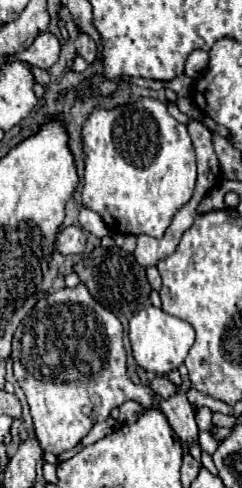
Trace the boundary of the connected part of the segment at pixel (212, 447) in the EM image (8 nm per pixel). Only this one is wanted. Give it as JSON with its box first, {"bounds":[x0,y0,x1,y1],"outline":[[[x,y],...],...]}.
{"bounds":[198,431,218,455],"outline":[[[200,431],[198,433],[198,445],[200,445],[202,451],[206,451],[206,453],[212,455],[216,451],[216,447],[218,447],[218,441],[208,431]]]}

